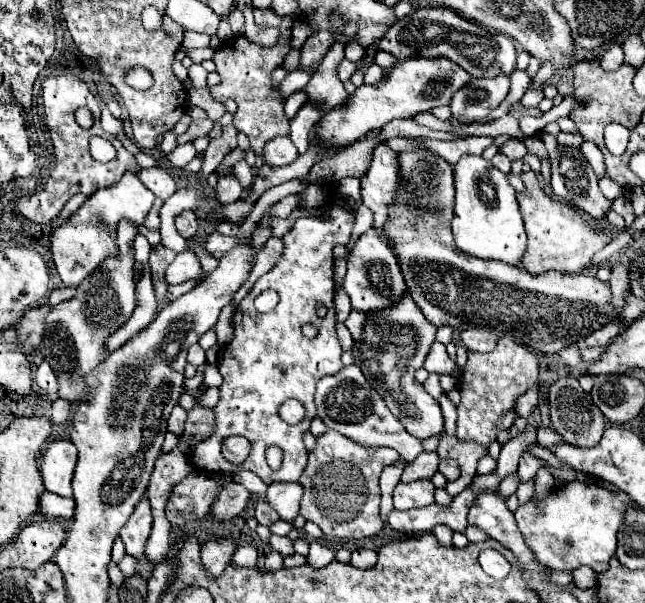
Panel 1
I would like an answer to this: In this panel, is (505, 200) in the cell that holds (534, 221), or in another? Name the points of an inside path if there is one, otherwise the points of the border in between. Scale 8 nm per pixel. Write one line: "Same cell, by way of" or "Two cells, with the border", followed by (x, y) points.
Two cells, with the border (518, 194), (518, 204), (528, 237), (527, 250), (522, 260), (523, 268)

